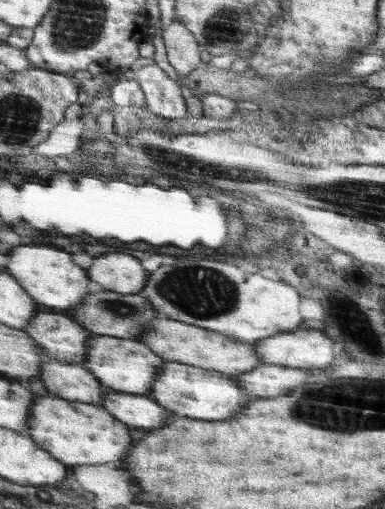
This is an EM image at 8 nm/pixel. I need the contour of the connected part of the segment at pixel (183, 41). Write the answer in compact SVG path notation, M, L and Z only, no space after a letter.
M173 21L167 27L163 27L163 41L169 63L178 76L185 77L195 72L201 59L199 59L198 40L191 30L181 21Z

